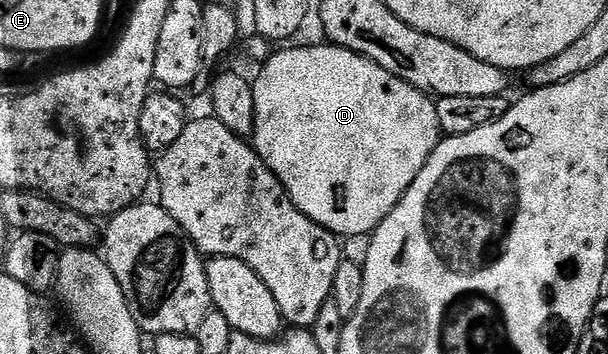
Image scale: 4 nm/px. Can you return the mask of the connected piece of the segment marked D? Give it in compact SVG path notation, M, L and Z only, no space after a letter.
M323 43L324 45L308 45L305 49L288 49L292 47L284 47L281 53L273 52L268 60L259 66L260 74L254 77L252 81L252 90L254 91L254 131L250 138L250 144L256 150L256 154L266 163L266 167L270 167L270 171L282 183L282 187L290 195L290 199L298 207L298 211L302 211L311 221L318 223L323 229L329 229L336 234L337 238L343 239L350 235L362 235L363 233L375 233L376 228L380 226L386 219L386 215L390 215L390 211L398 202L400 202L405 191L410 187L410 183L414 183L414 179L418 179L418 171L422 171L422 167L426 163L426 159L430 159L430 155L434 151L434 147L442 140L440 124L438 123L438 111L436 110L436 101L427 93L423 93L421 89L416 89L410 83L406 83L402 79L398 79L394 75L390 75L390 71L386 71L382 67L378 67L378 63L374 63L370 59L366 59L362 55L358 55L349 49L343 49L341 45L331 43Z

